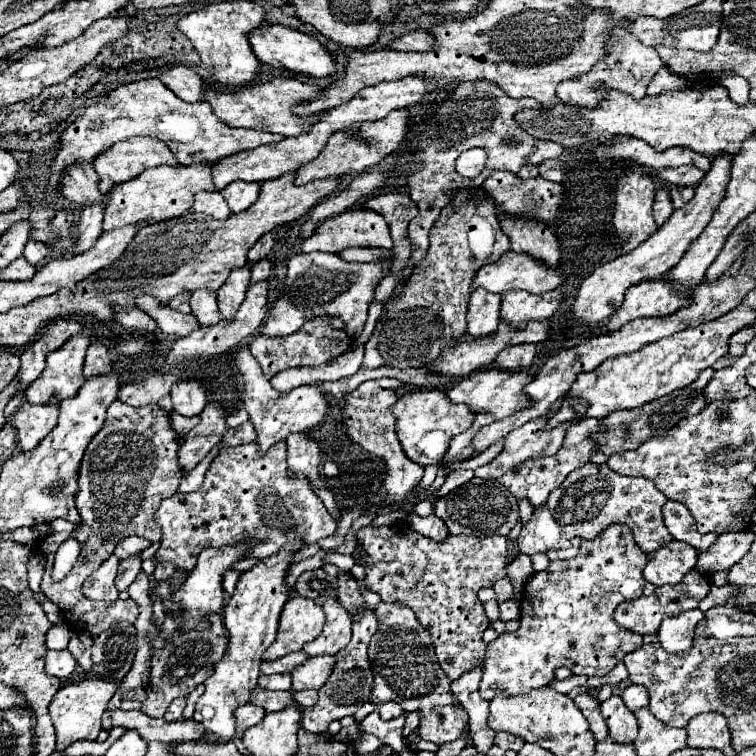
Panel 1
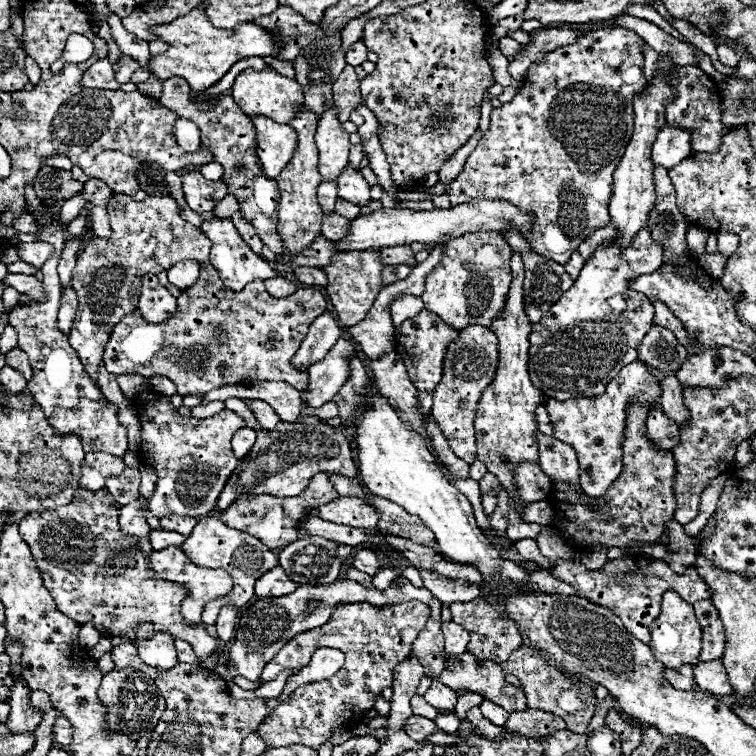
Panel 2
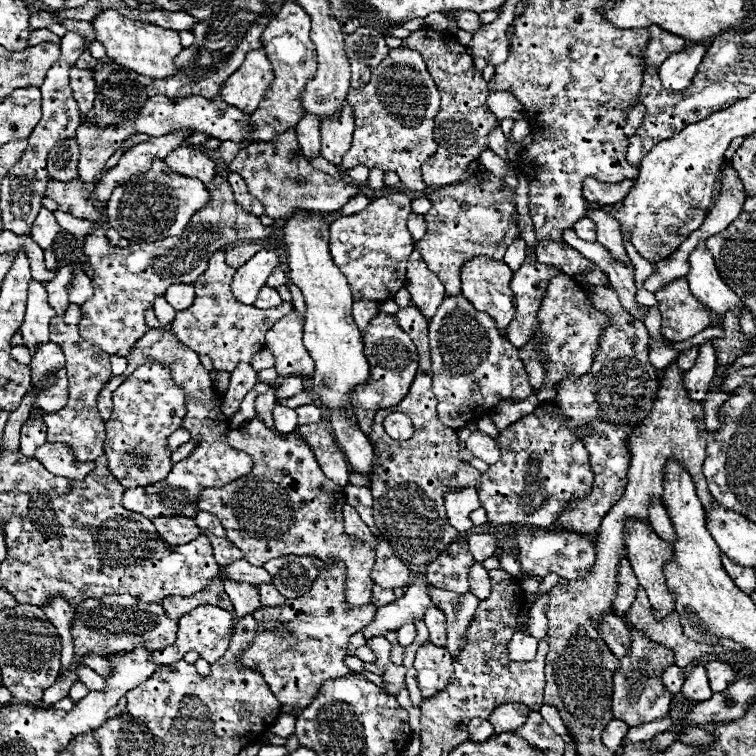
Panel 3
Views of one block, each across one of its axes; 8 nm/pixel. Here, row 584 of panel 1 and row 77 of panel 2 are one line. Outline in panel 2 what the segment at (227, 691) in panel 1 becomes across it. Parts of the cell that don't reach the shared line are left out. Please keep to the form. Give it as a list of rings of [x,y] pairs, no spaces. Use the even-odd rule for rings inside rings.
[[[246,68],[244,72],[240,72],[238,78],[234,80],[232,96],[234,96],[236,104],[244,110],[244,114],[248,114],[248,116],[262,114],[262,116],[268,116],[280,124],[288,124],[294,118],[296,108],[304,102],[302,86],[296,80],[278,74],[274,68],[266,68],[266,70]]]

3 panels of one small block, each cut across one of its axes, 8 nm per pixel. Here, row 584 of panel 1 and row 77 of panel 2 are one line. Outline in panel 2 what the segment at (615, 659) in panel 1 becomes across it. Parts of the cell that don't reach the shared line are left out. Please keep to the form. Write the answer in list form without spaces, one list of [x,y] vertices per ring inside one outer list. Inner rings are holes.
[[[604,27],[581,36],[574,44],[560,46],[528,68],[528,76],[514,100],[492,110],[488,134],[468,156],[460,174],[446,190],[450,206],[482,199],[506,200],[522,212],[534,216],[534,228],[522,232],[536,254],[566,264],[578,244],[596,228],[608,222],[608,202],[612,194],[612,174],[626,144],[632,138],[634,98],[644,90],[640,40],[624,28]]]

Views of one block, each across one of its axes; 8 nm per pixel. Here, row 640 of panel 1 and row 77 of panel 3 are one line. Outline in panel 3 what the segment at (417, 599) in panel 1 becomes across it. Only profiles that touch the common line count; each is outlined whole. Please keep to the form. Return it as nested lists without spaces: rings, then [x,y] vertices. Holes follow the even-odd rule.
[[[416,30],[402,40],[402,46],[422,54],[442,96],[440,112],[436,114],[438,150],[422,164],[422,178],[430,188],[448,186],[450,182],[458,182],[466,176],[468,166],[486,150],[488,134],[498,128],[500,120],[486,104],[490,90],[486,88],[482,72],[472,64],[472,56],[466,52],[466,46],[460,46],[454,36],[434,30]]]

